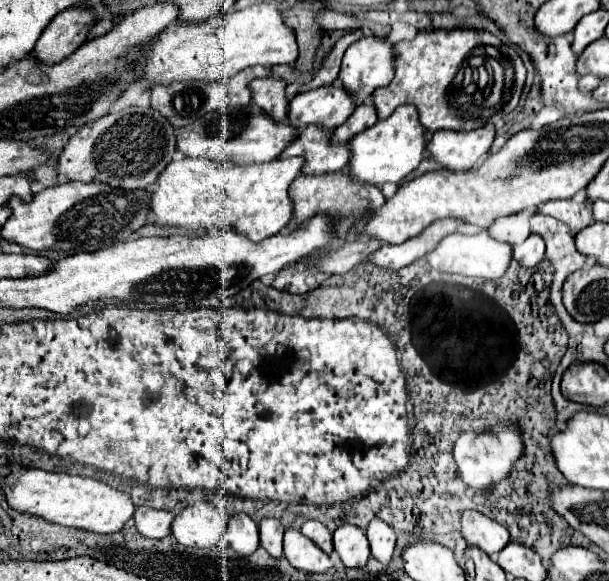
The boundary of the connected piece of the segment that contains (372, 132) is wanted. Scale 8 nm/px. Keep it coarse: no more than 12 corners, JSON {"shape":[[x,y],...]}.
{"shape":[[414,106],[356,134],[350,178],[398,184],[424,158]]}

